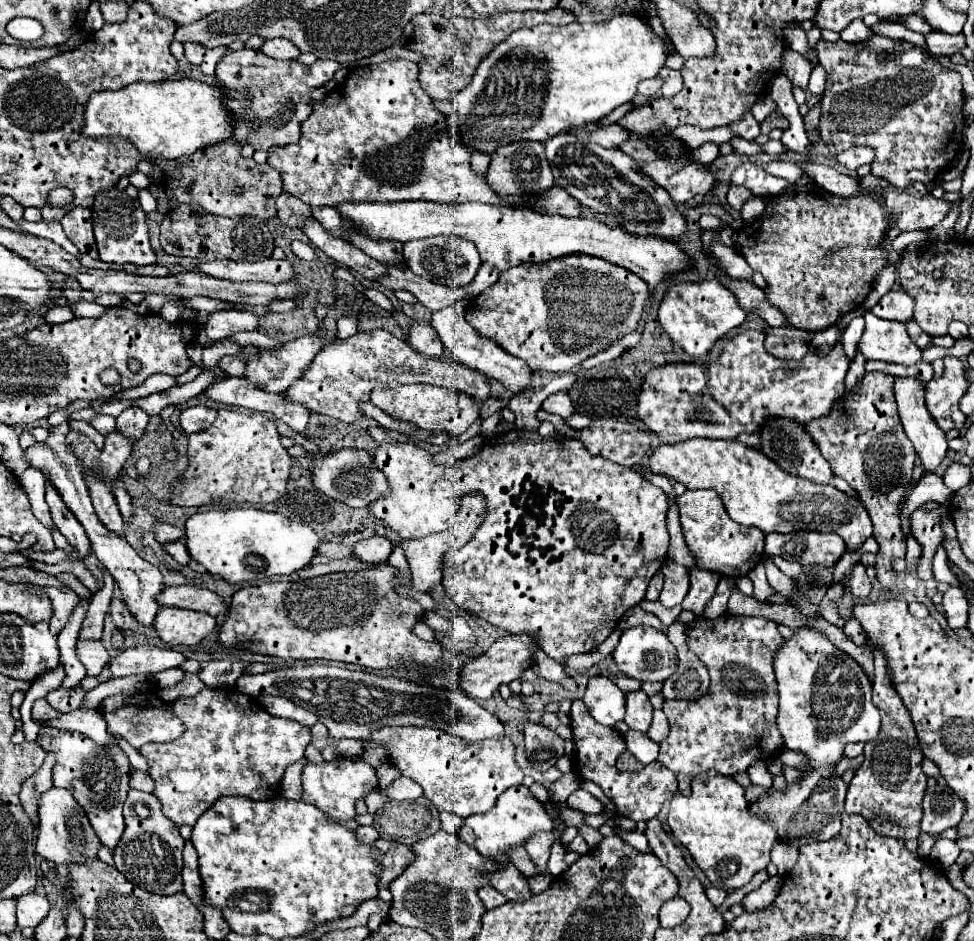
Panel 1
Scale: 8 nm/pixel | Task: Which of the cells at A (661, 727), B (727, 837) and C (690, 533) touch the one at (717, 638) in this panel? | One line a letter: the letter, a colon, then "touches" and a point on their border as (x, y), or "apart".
A: touches (668, 724)
B: touches (709, 770)
C: touches (711, 570)

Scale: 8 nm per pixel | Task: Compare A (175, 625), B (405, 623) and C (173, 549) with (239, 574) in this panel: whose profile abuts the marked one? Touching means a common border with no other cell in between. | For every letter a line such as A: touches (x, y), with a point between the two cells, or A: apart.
A: apart
B: touches (255, 583)
C: touches (187, 550)

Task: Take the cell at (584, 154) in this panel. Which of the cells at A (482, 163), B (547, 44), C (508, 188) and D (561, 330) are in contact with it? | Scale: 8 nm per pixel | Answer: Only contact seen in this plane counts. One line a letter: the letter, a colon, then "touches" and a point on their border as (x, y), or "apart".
A: apart
B: touches (556, 134)
C: touches (549, 164)
D: apart

